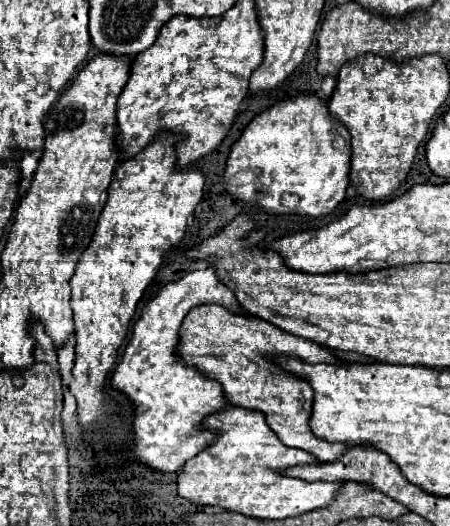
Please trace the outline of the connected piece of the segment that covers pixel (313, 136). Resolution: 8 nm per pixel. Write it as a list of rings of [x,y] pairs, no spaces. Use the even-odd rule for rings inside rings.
[[[297,94],[285,98],[271,108],[257,114],[241,138],[233,144],[227,168],[225,168],[225,188],[227,192],[249,204],[259,204],[271,214],[297,214],[297,216],[325,216],[335,210],[335,206],[345,198],[349,186],[351,170],[351,134],[349,130],[329,114],[327,104],[323,104],[313,94]]]

